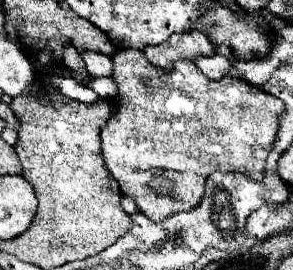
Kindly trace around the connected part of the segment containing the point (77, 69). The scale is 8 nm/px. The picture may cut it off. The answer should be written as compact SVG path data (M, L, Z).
M73 46L64 48L63 63L73 72L75 78L81 78L81 82L87 82L91 78L89 72L85 70L85 62L83 62L81 55Z

